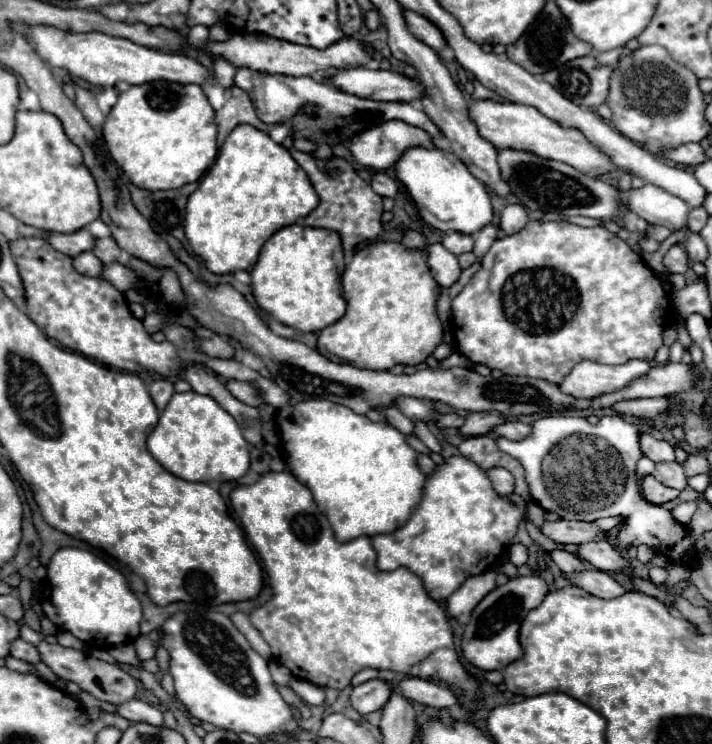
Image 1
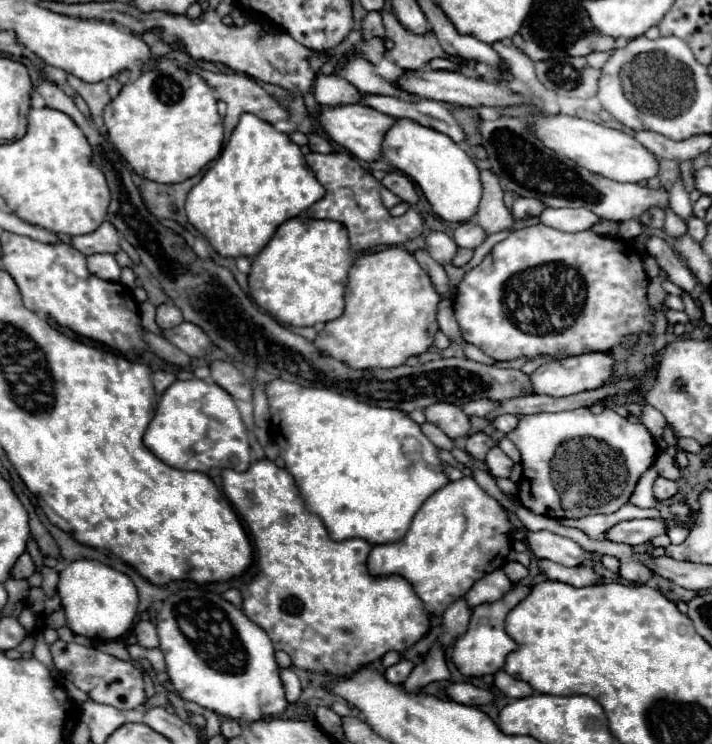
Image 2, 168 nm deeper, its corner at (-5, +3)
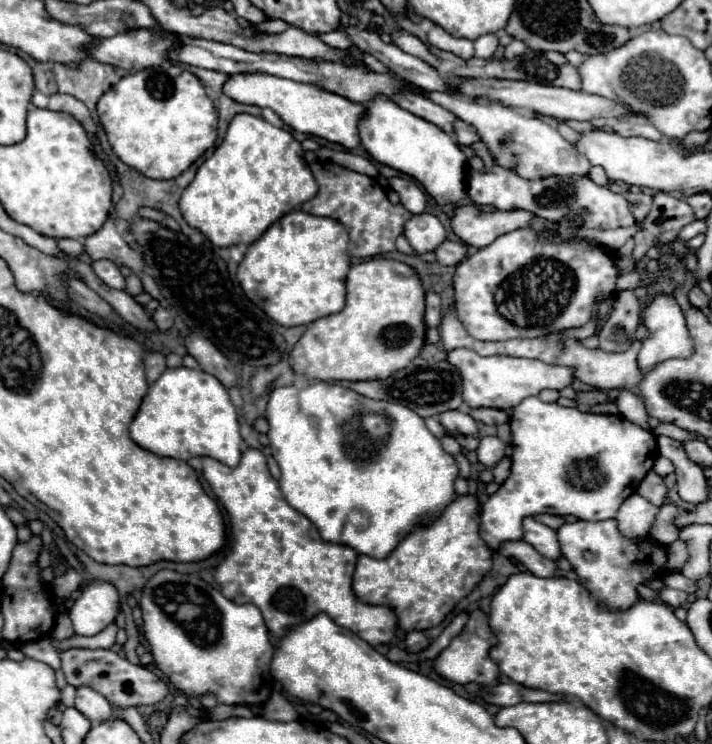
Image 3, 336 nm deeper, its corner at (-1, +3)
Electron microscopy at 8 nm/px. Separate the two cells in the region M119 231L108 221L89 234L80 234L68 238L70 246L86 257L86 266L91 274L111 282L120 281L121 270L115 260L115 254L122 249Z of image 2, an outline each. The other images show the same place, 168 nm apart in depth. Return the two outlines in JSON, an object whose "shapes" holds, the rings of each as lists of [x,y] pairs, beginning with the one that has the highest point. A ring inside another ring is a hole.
{"shapes":[[[[103,221],[94,232],[68,238],[70,246],[73,246],[73,248],[81,252],[85,257],[97,253],[115,255],[122,249],[122,245],[119,246],[119,240],[122,244],[122,238],[119,231],[108,221]]],[[[97,253],[86,257],[86,266],[91,274],[111,282],[120,281],[121,270],[114,254]]]]}

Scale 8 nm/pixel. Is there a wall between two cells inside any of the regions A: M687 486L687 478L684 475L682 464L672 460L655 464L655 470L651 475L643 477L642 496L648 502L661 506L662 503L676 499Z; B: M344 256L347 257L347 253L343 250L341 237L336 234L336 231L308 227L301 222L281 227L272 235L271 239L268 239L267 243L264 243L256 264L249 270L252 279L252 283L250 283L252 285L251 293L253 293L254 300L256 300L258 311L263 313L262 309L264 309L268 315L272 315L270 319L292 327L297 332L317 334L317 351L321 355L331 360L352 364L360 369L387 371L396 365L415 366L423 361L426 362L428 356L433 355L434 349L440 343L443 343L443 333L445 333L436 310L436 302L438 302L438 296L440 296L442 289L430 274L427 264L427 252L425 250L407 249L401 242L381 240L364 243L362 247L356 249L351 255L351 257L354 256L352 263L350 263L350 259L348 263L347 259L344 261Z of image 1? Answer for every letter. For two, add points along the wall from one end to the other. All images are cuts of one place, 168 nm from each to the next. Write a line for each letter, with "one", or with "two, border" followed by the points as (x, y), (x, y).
A: two, border (651, 475), (665, 484), (679, 491)
B: two, border (346, 262), (340, 279), (340, 290), (346, 304), (345, 311), (339, 319), (316, 333)

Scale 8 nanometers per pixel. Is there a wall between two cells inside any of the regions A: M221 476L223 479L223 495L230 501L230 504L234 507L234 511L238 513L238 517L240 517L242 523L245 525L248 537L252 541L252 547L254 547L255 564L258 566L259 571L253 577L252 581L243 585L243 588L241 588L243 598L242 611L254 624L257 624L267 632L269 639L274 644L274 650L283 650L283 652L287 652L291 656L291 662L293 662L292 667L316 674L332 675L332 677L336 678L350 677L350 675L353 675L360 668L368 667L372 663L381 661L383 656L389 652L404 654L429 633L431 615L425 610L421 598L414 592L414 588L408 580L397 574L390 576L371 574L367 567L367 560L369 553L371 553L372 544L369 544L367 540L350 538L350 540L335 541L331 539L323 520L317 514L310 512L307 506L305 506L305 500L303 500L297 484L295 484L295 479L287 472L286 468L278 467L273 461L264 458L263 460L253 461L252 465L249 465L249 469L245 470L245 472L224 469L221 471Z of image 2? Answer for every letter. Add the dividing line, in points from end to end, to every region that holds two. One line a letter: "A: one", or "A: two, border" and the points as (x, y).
A: one

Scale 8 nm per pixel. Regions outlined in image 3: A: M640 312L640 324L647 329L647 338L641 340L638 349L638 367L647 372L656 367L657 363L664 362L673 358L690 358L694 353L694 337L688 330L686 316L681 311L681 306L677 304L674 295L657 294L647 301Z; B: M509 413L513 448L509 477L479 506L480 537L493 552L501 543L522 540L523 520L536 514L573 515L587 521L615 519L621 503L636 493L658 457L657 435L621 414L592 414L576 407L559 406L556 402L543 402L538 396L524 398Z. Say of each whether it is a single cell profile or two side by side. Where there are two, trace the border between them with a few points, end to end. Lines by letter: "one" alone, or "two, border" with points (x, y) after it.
A: one
B: one

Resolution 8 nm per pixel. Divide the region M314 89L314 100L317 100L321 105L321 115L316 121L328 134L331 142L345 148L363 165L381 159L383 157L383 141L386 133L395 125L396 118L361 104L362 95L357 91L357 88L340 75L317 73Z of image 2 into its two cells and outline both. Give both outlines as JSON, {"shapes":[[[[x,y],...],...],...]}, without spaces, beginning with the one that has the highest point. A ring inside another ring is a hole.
{"shapes":[[[[317,73],[314,89],[314,100],[317,100],[319,105],[329,108],[360,103],[362,96],[347,79],[334,73],[330,75]]],[[[361,103],[347,104],[329,108],[321,106],[321,115],[316,120],[328,134],[331,142],[345,148],[350,155],[360,160],[361,164],[375,162],[383,157],[382,144],[386,133],[395,125],[393,115],[382,114]]]]}

